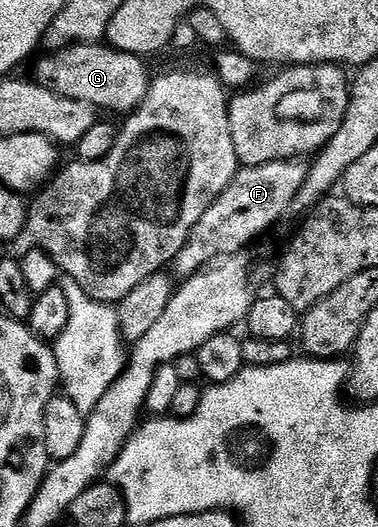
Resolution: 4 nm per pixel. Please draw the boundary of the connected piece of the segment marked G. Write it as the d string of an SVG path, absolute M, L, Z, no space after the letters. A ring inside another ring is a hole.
M75 43L72 46L45 54L45 59L37 58L35 82L53 91L56 95L66 97L70 101L80 101L96 108L97 112L113 111L119 117L127 116L136 110L144 98L148 96L148 84L150 74L143 58L139 55L131 55L125 51L118 51L114 47L101 45L100 43Z

